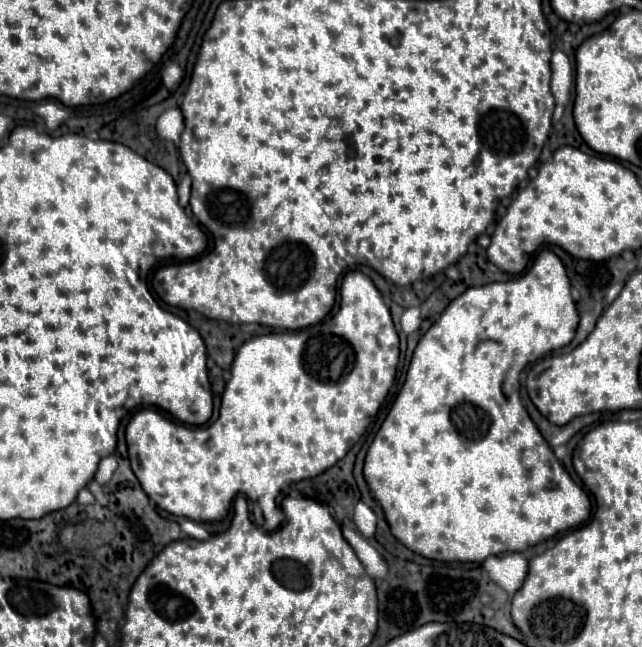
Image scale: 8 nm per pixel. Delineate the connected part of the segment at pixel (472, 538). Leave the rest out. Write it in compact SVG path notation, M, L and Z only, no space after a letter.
M544 249L538 253L530 271L524 273L522 277L512 279L512 281L504 281L504 283L490 283L490 285L466 289L462 295L458 295L446 307L440 321L434 323L426 331L426 335L420 339L420 343L414 351L414 357L410 361L406 381L404 381L388 417L384 419L380 431L376 433L376 437L368 449L368 455L366 455L366 463L364 463L366 483L368 483L370 491L374 493L374 497L378 499L378 503L382 505L392 535L400 543L404 543L410 551L414 551L422 557L428 557L428 559L436 559L436 561L482 563L490 555L500 555L500 553L510 553L510 551L512 553L526 551L526 549L538 545L540 541L546 541L546 539L558 535L560 531L582 525L590 518L592 511L590 497L586 495L584 489L580 489L572 481L572 477L560 465L560 461L556 459L556 455L552 453L552 449L548 447L548 443L544 441L544 437L540 435L540 431L536 429L536 425L532 423L528 411L524 409L524 405L520 401L520 371L528 363L540 359L542 355L556 351L560 347L566 347L576 335L578 321L580 321L580 315L578 315L576 303L570 295L570 281L568 281L566 269L564 269L562 261L552 251Z

